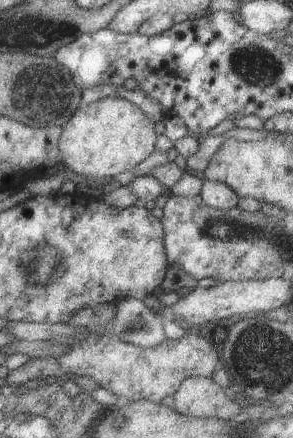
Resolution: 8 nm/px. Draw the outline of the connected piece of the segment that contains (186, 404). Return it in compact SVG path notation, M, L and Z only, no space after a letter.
M204 377L185 378L172 398L176 412L191 417L232 421L241 411L238 400L228 399L221 386Z

